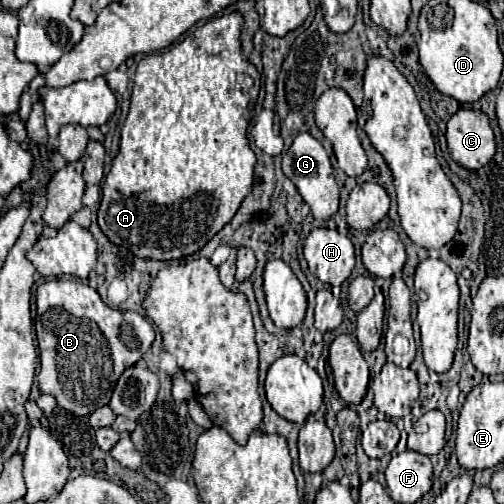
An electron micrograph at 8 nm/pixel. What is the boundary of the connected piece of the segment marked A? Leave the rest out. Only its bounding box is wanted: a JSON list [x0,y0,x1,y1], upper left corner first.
[98,13,261,259]

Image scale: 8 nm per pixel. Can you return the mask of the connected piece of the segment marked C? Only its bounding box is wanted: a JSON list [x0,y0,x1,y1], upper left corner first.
[446,109,496,169]

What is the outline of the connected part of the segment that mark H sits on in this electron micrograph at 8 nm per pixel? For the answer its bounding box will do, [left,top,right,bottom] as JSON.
[304,213,356,289]

